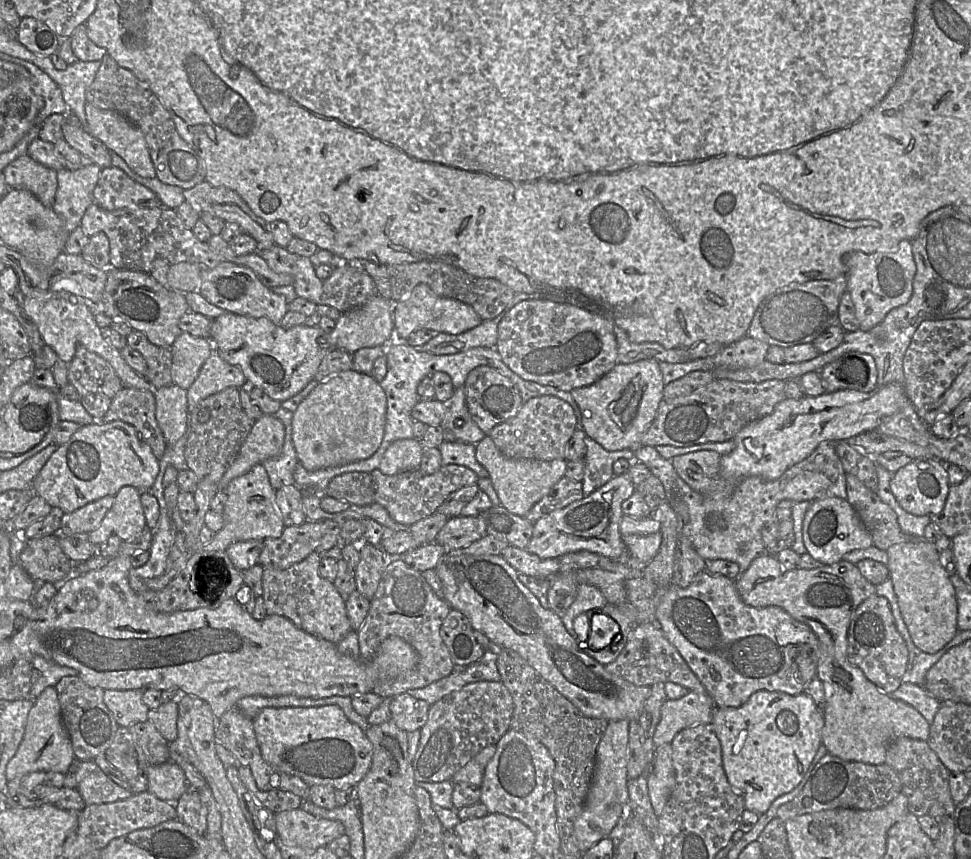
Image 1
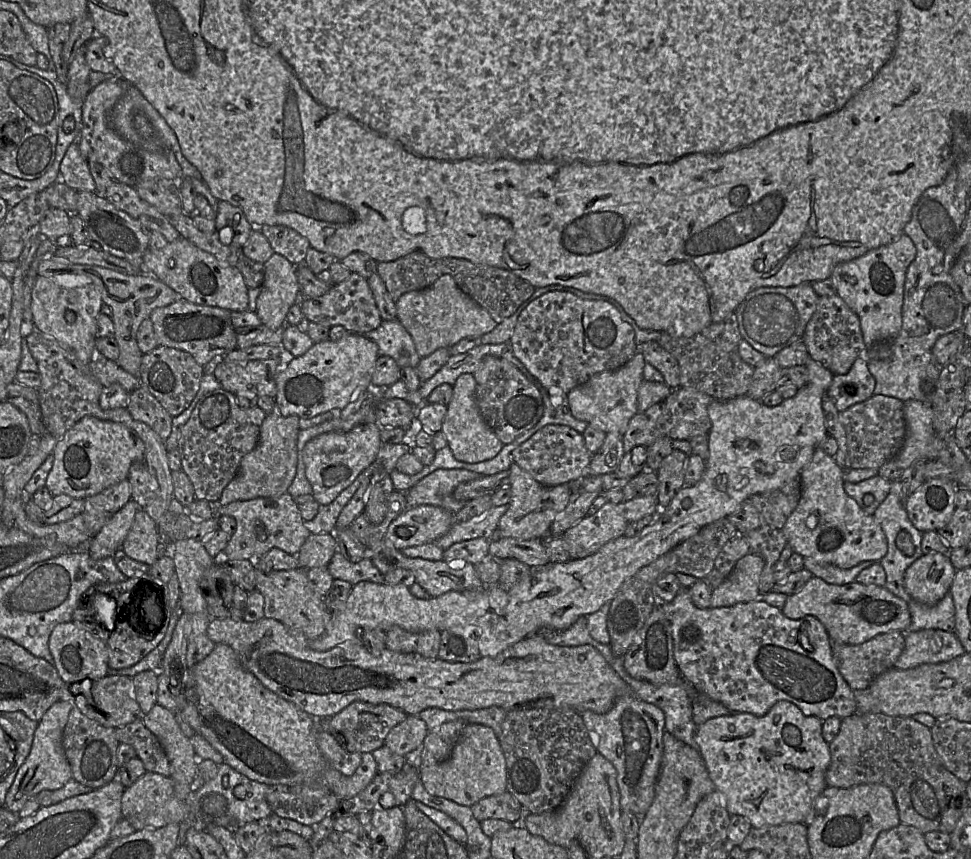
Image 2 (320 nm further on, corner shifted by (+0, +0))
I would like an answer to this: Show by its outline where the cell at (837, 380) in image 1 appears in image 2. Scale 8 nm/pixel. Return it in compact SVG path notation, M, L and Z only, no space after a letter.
M860 355L848 373L833 376L827 394L839 412L874 395L876 381L867 364L865 355Z

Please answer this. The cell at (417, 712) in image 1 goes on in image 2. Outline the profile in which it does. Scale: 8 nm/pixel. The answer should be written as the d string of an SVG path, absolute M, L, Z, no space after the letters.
M407 715L387 734L385 744L396 754L405 756L422 745L428 729L417 715Z

